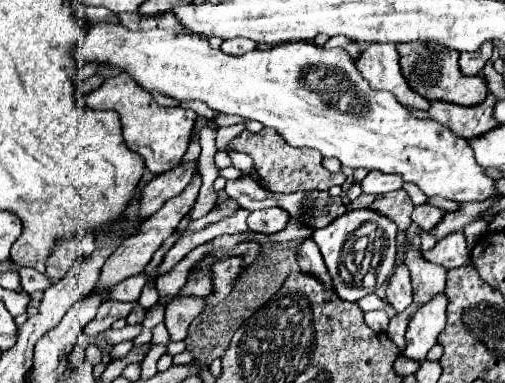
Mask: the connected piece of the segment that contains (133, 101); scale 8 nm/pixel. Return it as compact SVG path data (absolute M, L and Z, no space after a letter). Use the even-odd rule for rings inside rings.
M127 74L107 78L97 90L81 98L79 106L91 110L115 110L121 118L123 140L127 148L137 152L143 158L145 168L151 170L153 174L163 174L181 162L189 146L193 124L197 120L197 114L193 110L157 106L153 96L145 92L139 84L135 84Z

